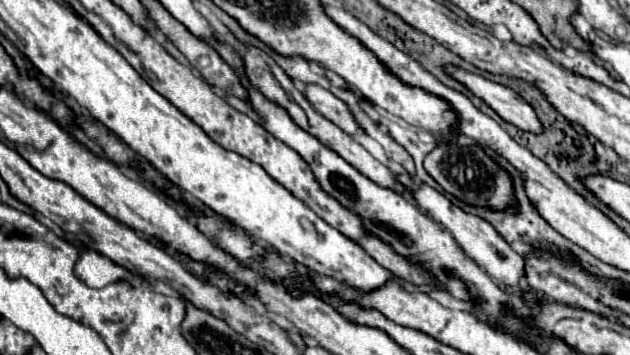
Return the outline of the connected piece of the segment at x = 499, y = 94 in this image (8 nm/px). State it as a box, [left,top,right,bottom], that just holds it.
[445,64,543,132]

